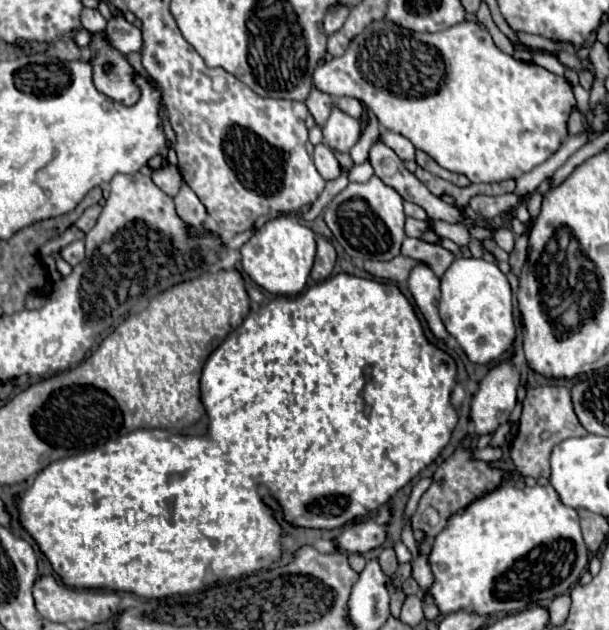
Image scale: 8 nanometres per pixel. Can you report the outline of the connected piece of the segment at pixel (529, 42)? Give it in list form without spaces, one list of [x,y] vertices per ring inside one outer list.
[[[516,32],[516,38],[518,38],[518,44],[522,46],[528,46],[528,48],[546,48],[546,50],[562,50],[564,44],[556,44],[552,40],[546,40],[542,36],[532,36],[532,34],[526,34],[526,32]]]

